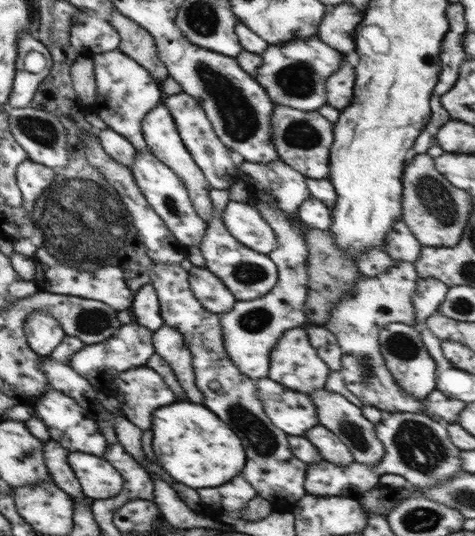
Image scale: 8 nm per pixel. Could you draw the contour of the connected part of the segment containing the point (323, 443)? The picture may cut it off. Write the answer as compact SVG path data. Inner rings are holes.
M318 425L307 430L305 438L319 448L323 460L339 464L339 466L347 466L353 462L353 456L351 456L351 451L347 450L348 447L331 430L323 426Z

